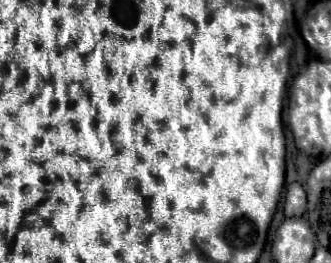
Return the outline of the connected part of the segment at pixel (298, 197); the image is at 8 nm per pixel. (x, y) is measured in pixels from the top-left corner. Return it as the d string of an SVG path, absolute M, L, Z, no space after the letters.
M299 182L287 184L287 194L285 194L285 216L303 216L305 214L305 190Z

